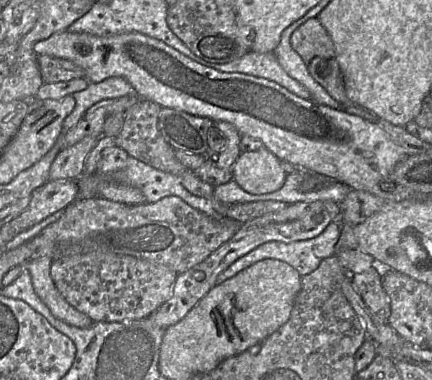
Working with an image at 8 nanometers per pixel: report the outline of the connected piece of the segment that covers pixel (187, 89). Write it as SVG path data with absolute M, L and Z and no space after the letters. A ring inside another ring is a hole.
M63 30L38 41L34 52L72 61L84 70L89 83L123 77L140 99L228 122L241 135L260 140L286 166L322 174L384 199L391 199L391 194L383 192L380 183L392 182L388 178L396 164L408 155L377 123L302 99L271 80L203 66L163 41L139 32L98 36Z

